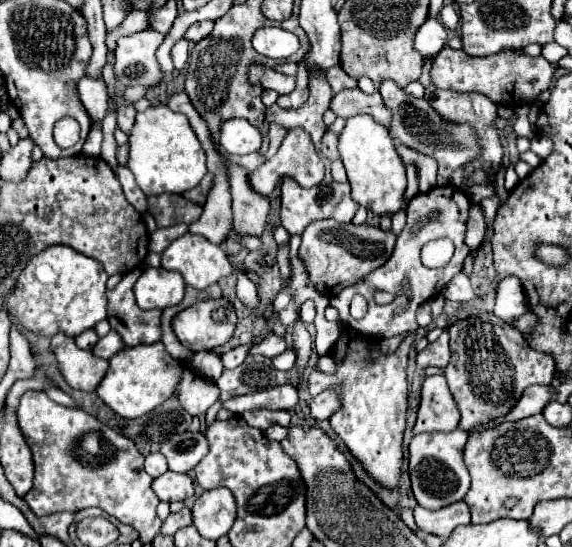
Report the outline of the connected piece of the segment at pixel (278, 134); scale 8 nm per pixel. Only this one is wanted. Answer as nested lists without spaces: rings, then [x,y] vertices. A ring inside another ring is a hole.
[[[271,123],[269,125],[269,139],[270,139],[270,145],[268,151],[264,154],[266,159],[270,159],[277,153],[281,142],[287,135],[288,131],[283,128],[282,126],[276,124],[276,123]]]

